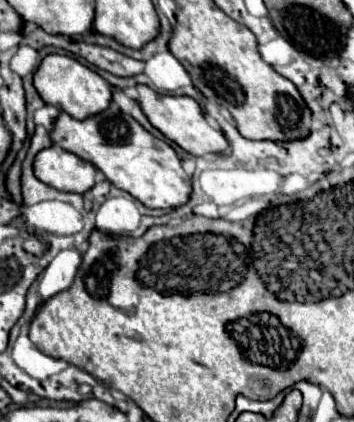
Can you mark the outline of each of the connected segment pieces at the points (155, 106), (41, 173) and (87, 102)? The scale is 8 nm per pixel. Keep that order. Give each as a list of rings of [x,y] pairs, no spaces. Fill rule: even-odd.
[[[138,84],[136,92],[138,92],[138,104],[140,104],[142,112],[146,114],[146,118],[150,120],[150,124],[154,128],[158,128],[168,140],[176,142],[182,150],[196,154],[196,156],[208,156],[208,154],[222,154],[228,148],[224,134],[220,130],[214,130],[208,126],[200,106],[190,96],[160,94],[144,84]]]
[[[52,144],[34,158],[34,176],[62,192],[86,192],[94,184],[94,166],[76,154]]]
[[[48,54],[34,74],[34,86],[46,104],[68,112],[76,120],[84,120],[96,112],[102,112],[112,100],[112,86],[98,72],[66,54]]]

